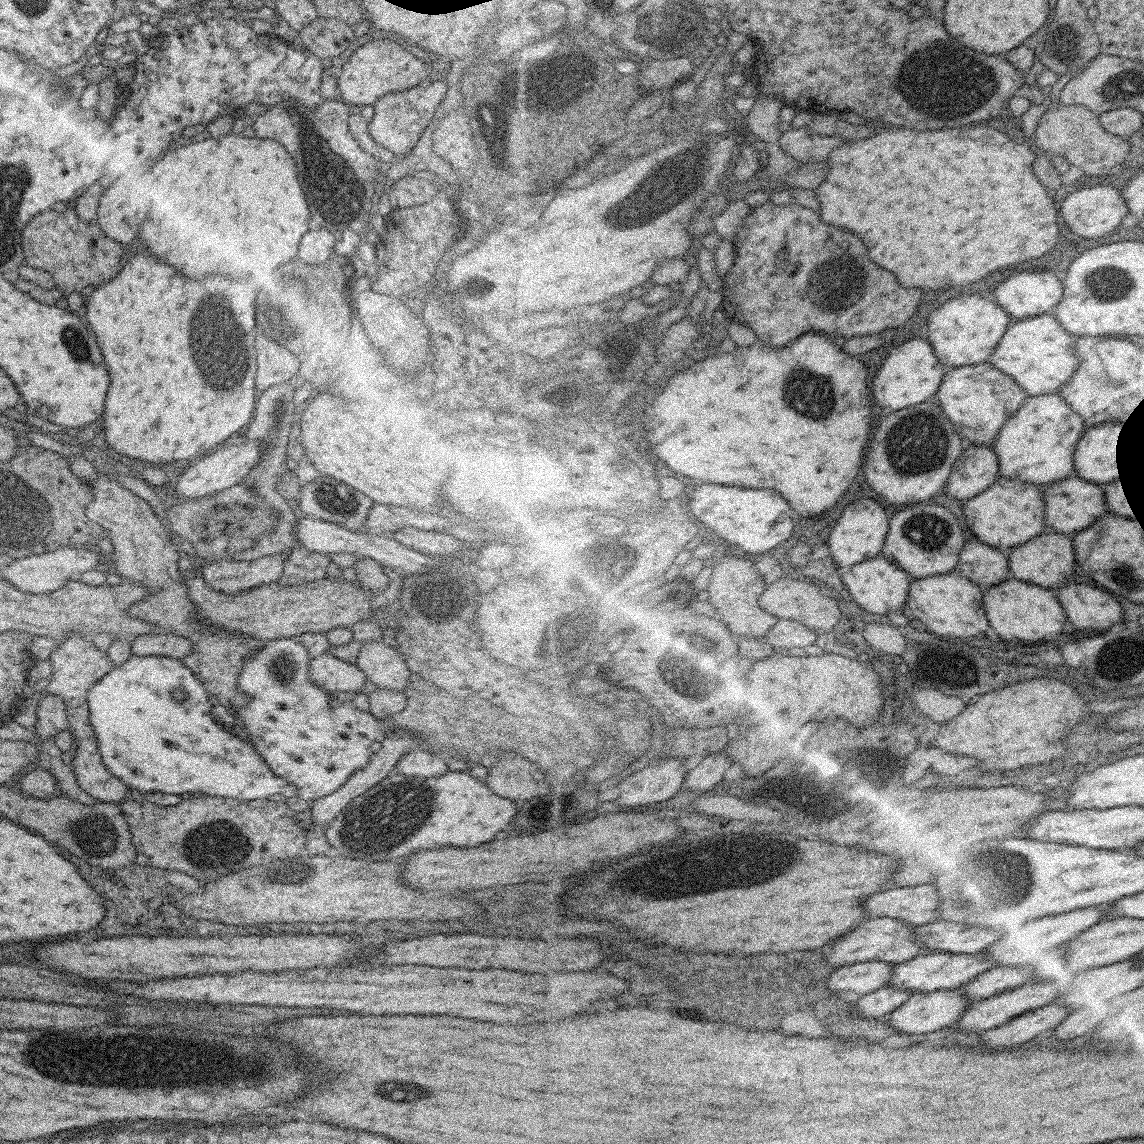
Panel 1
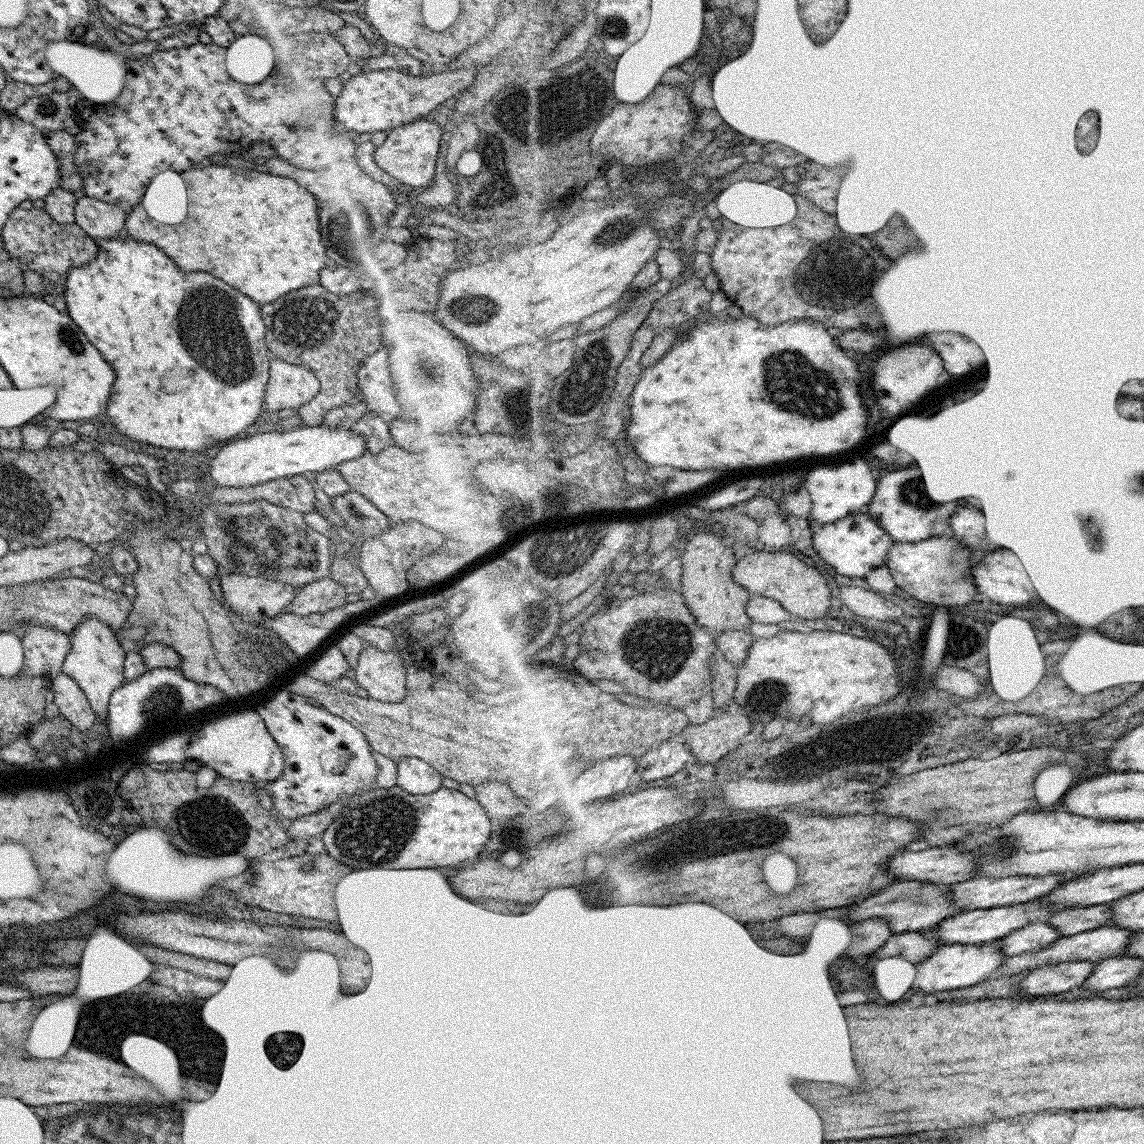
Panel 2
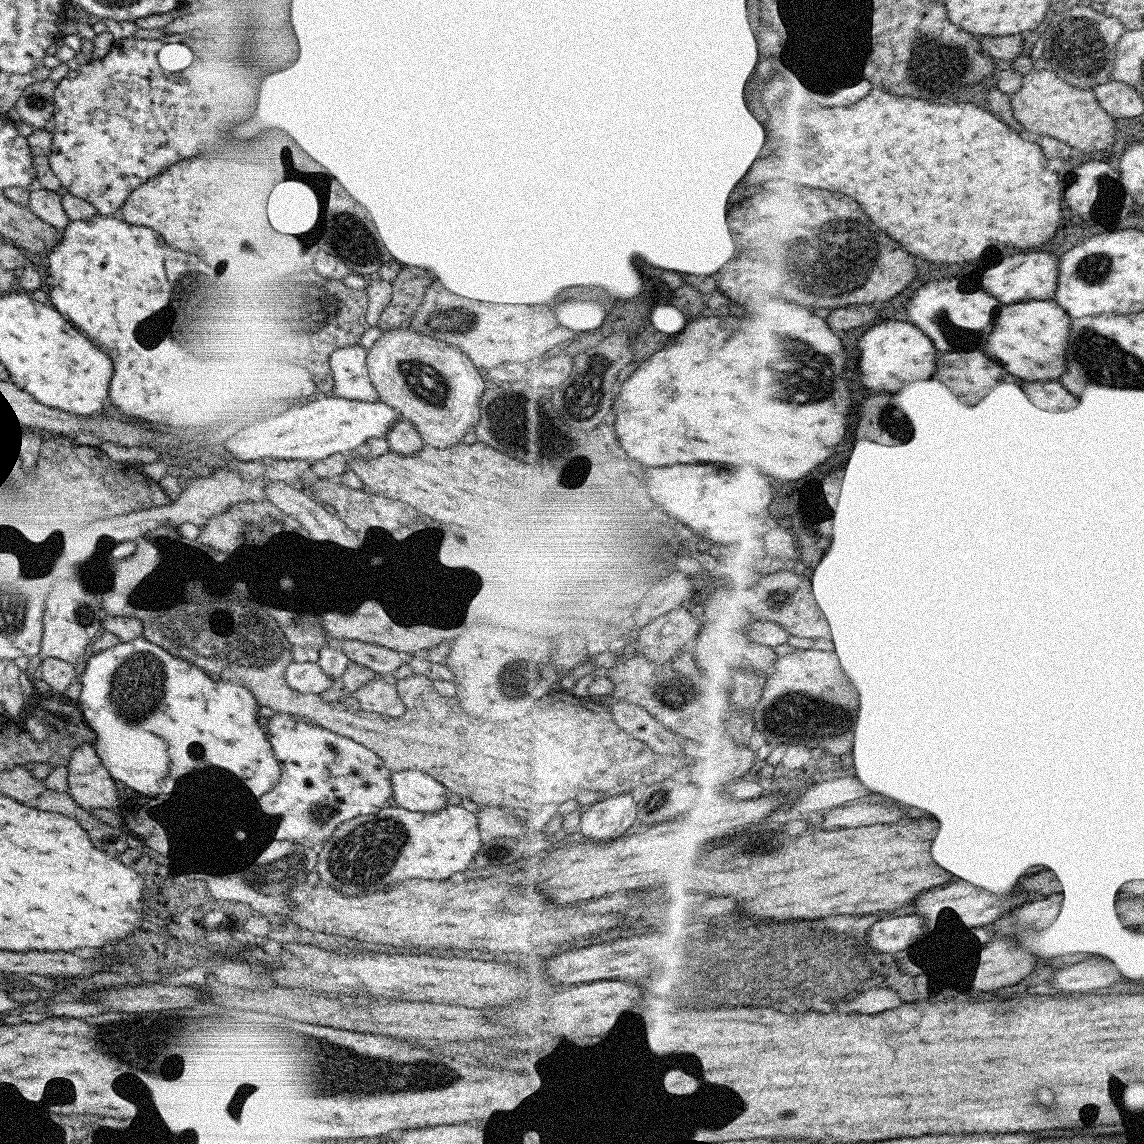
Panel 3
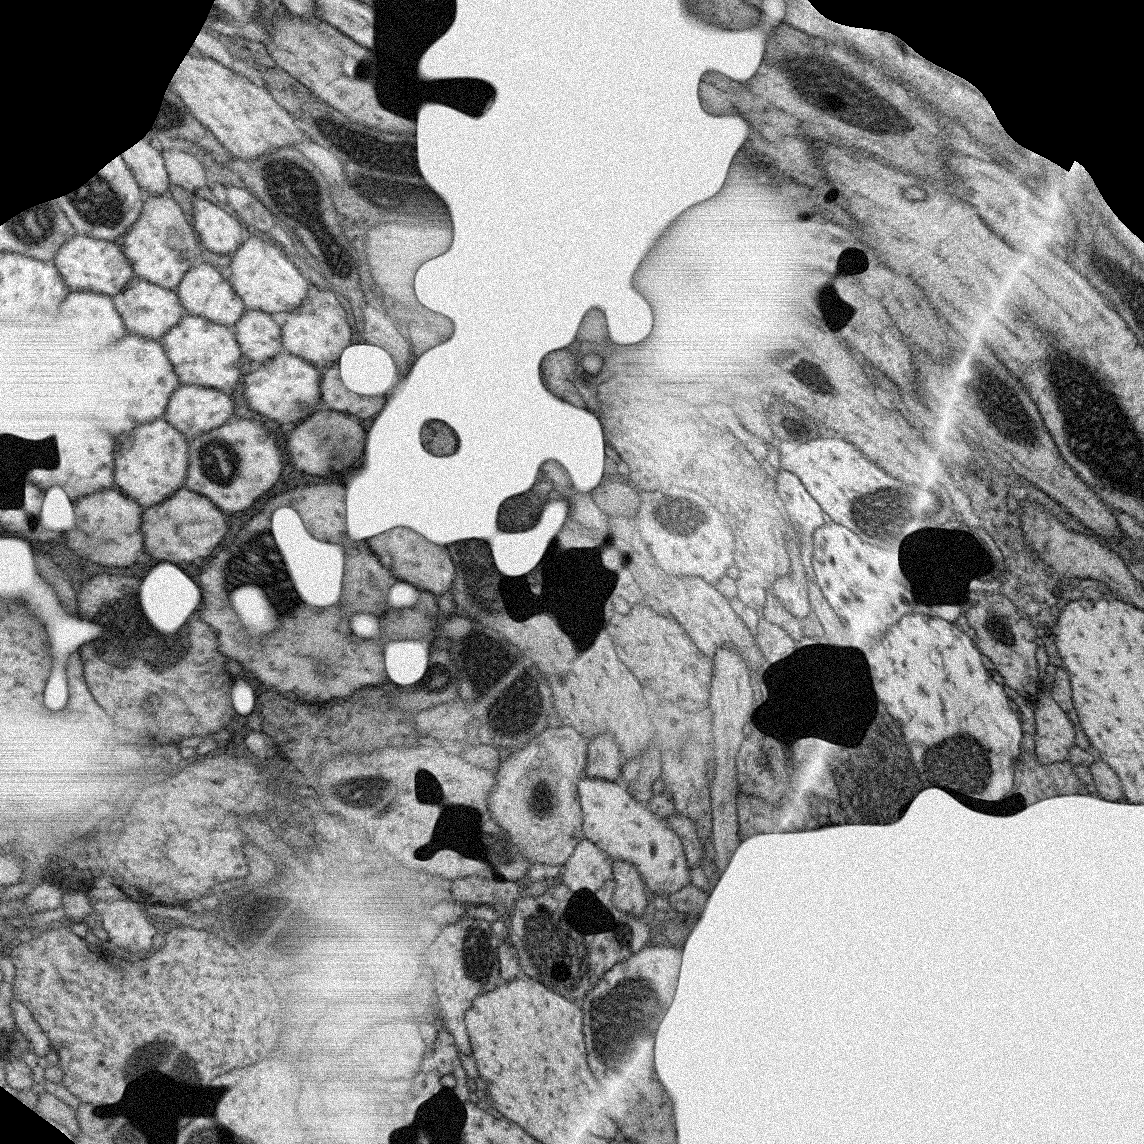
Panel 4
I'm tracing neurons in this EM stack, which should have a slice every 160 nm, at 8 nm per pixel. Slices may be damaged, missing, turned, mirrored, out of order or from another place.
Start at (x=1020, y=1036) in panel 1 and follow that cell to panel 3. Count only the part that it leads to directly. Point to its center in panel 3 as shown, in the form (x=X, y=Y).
(x=1096, y=973)

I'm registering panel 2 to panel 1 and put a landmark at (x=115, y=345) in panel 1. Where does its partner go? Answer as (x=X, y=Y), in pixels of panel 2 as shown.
(x=107, y=340)

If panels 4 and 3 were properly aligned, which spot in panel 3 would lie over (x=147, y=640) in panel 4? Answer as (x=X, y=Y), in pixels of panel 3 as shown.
(x=821, y=255)

